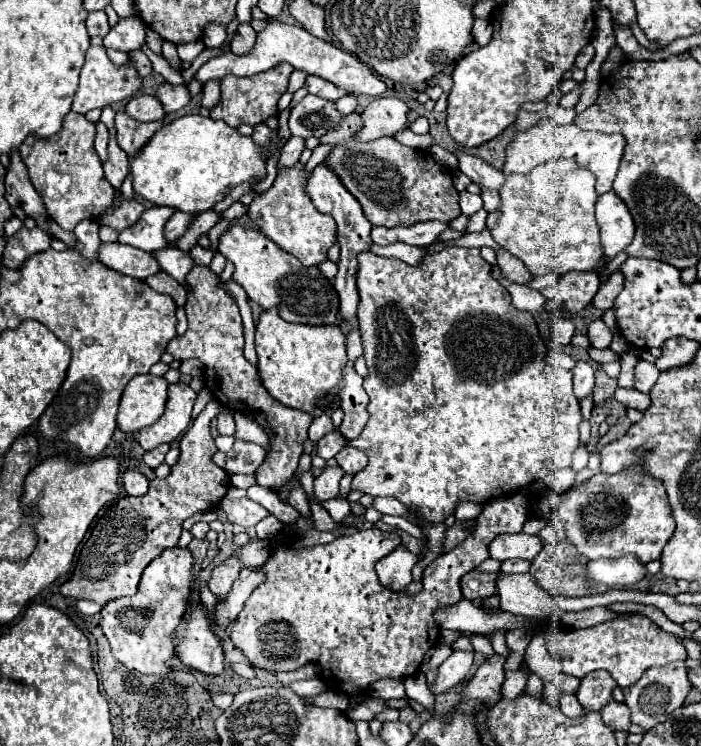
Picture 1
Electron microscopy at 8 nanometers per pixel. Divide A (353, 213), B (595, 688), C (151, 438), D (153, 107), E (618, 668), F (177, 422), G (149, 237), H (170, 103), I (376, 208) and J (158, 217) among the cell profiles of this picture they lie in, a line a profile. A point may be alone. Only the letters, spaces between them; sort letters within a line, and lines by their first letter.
A
B
C F
D
E
G J
H
I

